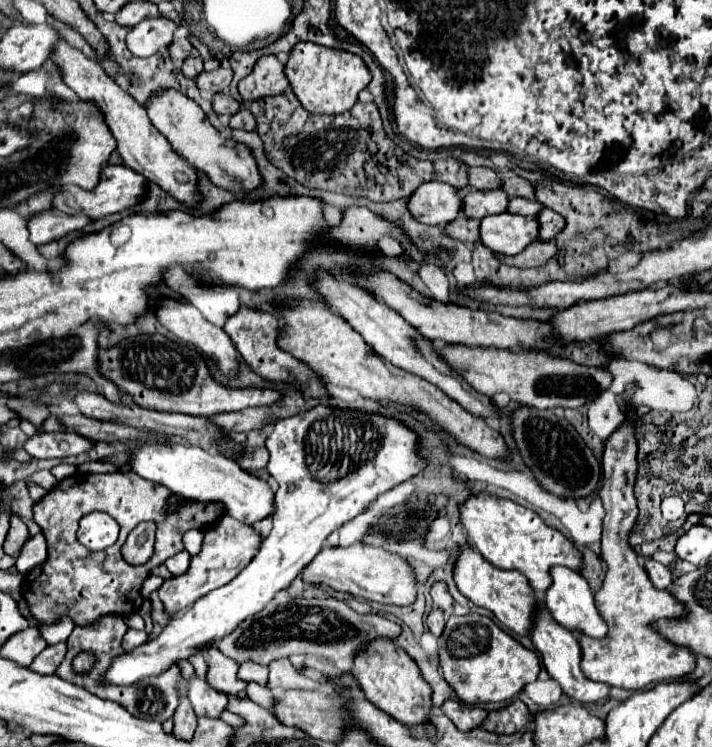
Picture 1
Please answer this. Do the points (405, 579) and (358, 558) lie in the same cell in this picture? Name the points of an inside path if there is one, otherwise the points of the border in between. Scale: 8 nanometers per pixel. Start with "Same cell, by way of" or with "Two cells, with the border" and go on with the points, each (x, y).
Same cell, by way of (382, 569)

